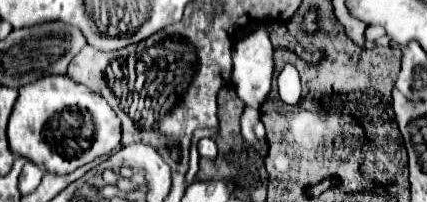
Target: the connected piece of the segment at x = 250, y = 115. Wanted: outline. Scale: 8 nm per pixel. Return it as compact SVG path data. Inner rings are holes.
M245 106L243 114L241 116L241 134L251 146L255 146L255 134L253 132L253 128L260 117L260 111L249 108L249 106Z

